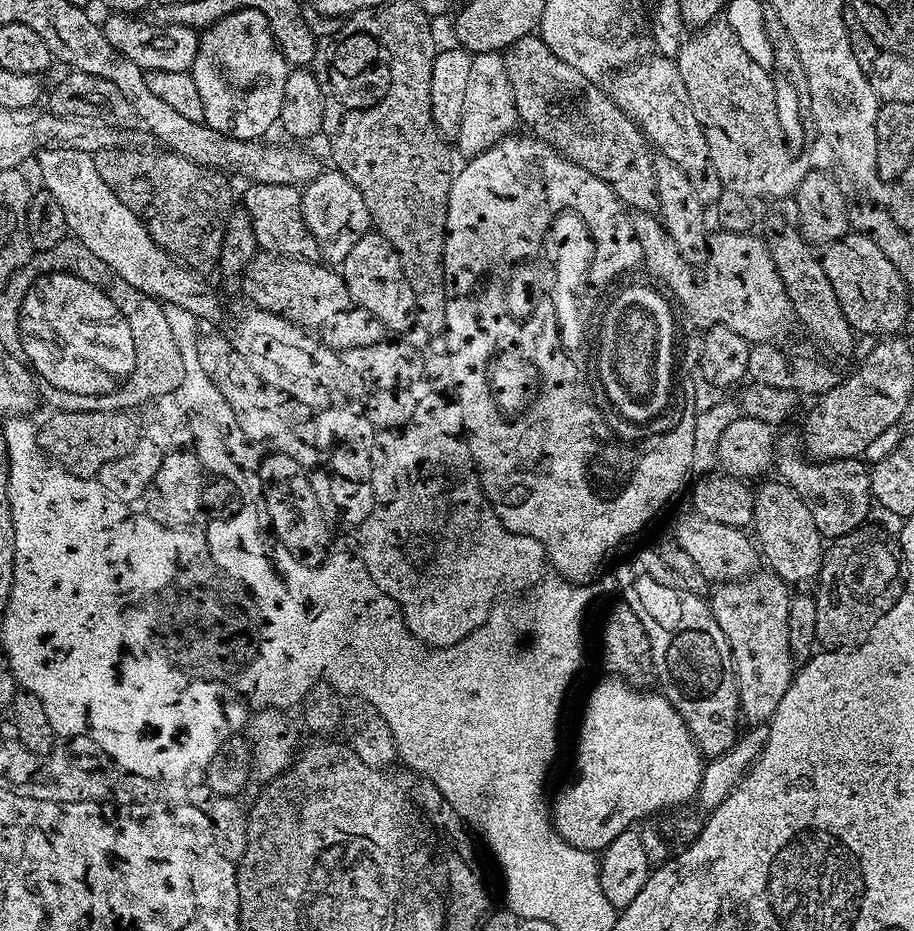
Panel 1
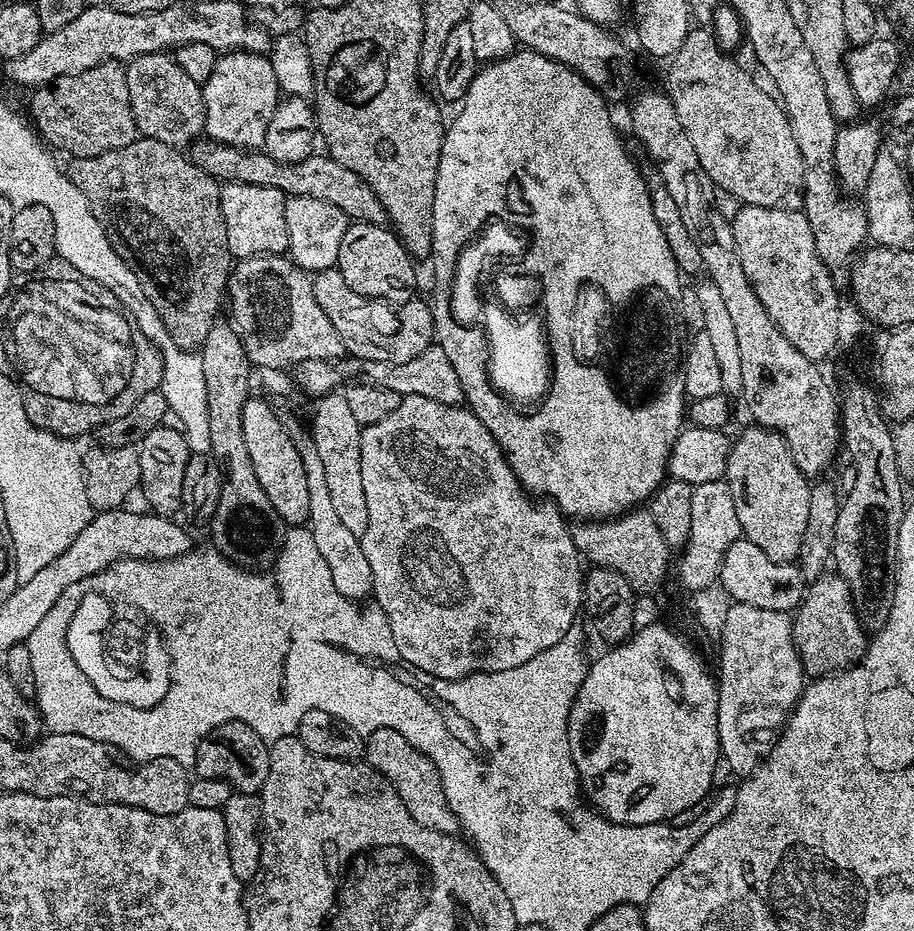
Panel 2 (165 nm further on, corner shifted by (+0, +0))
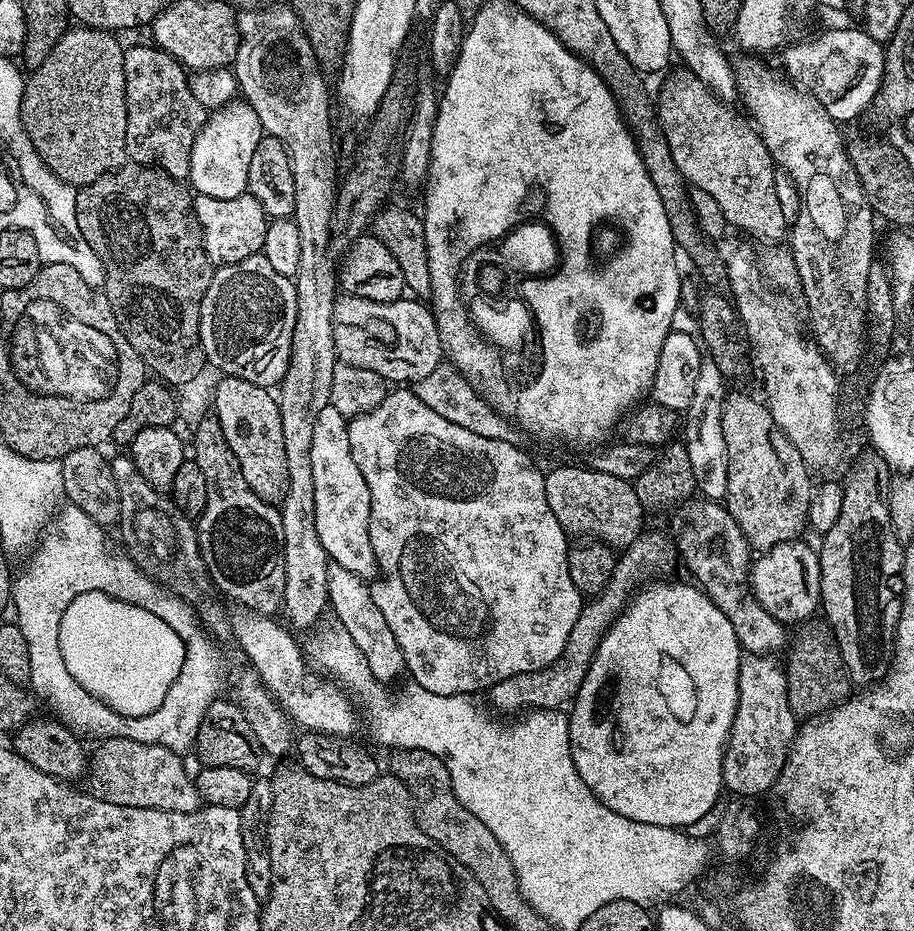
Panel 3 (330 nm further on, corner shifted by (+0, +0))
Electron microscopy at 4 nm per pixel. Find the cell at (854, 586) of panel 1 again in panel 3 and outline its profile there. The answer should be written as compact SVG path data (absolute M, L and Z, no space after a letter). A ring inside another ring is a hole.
M808 622L799 629L796 641L787 649L788 664L786 675L788 678L788 701L790 710L798 718L815 718L838 707L853 695L853 677L844 666L844 659L840 657L840 647L836 644L836 637L827 623Z

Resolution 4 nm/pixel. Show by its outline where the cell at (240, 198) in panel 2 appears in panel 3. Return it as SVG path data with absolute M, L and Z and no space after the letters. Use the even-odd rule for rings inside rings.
M251 194L238 198L210 198L197 195L194 200L196 221L204 235L204 249L213 265L243 262L246 258L262 253L270 217Z

